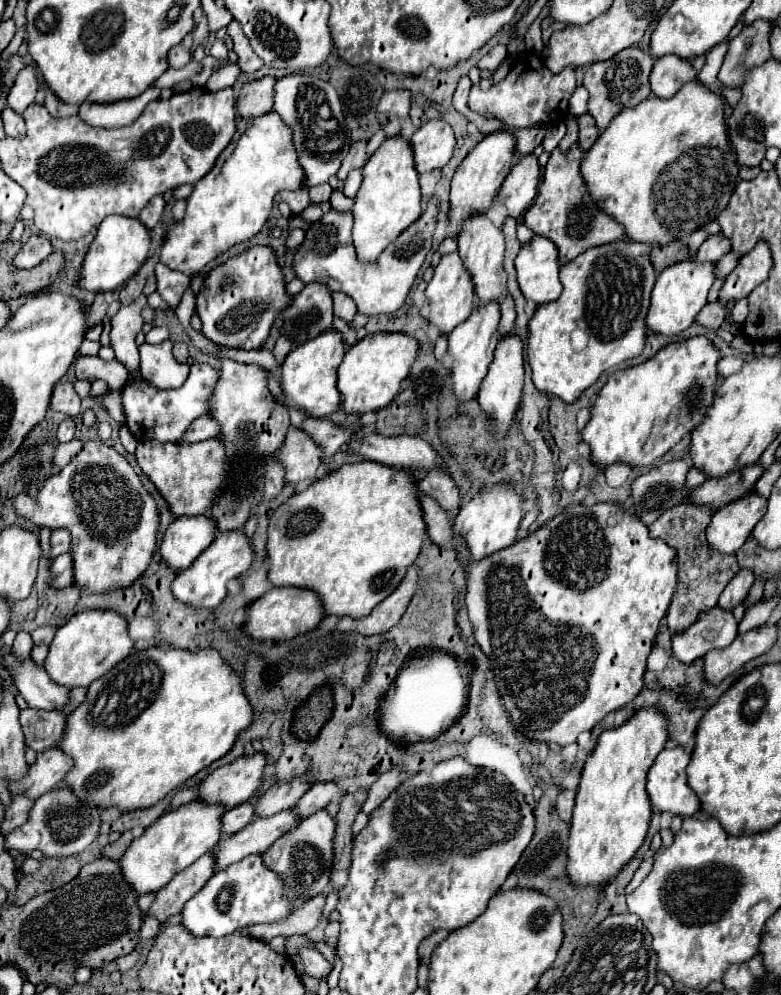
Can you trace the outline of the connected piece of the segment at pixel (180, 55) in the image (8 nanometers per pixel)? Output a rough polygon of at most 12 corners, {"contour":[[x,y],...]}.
{"contour":[[184,45],[172,47],[168,65],[182,69],[192,61],[190,49]]}

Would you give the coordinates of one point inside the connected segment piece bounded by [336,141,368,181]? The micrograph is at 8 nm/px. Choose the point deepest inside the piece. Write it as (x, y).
(356, 157)

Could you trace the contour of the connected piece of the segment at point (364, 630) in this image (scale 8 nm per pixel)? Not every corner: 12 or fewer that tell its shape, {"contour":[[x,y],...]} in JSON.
{"contour":[[412,565],[394,593],[362,621],[342,617],[340,631],[380,635],[394,627],[416,593]]}

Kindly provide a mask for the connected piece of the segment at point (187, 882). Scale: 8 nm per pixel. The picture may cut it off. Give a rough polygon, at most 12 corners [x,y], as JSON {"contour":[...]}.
{"contour":[[214,853],[202,855],[156,893],[150,911],[160,921],[184,903],[216,871]]}

